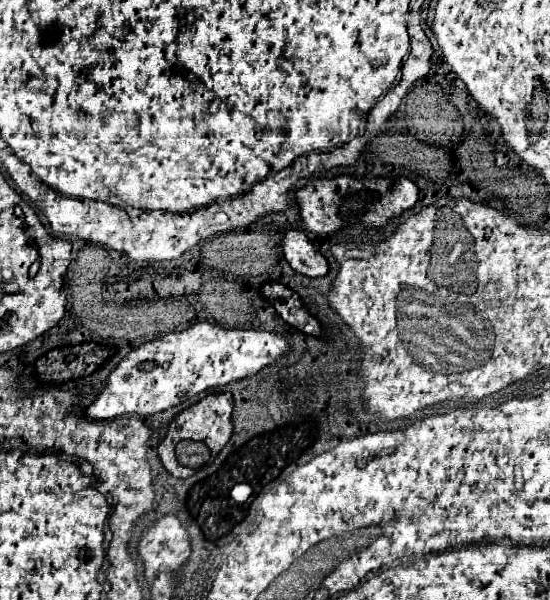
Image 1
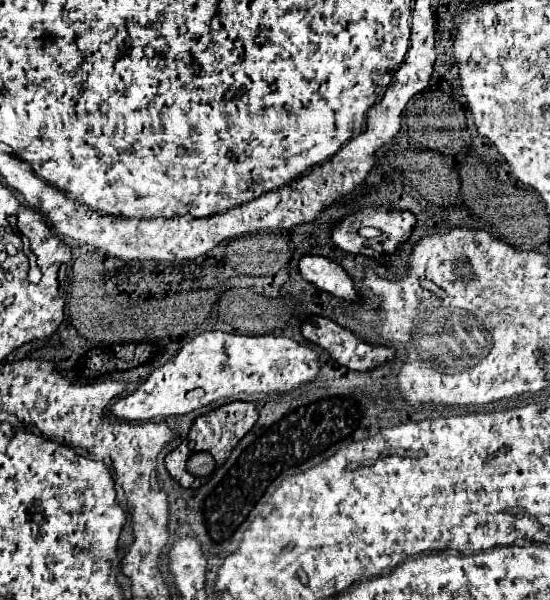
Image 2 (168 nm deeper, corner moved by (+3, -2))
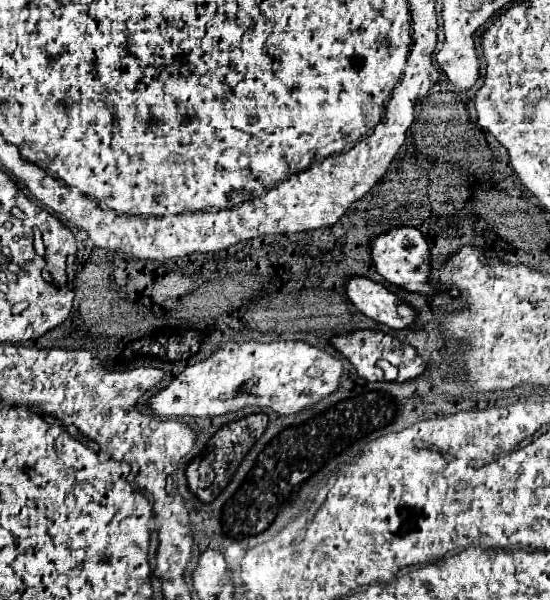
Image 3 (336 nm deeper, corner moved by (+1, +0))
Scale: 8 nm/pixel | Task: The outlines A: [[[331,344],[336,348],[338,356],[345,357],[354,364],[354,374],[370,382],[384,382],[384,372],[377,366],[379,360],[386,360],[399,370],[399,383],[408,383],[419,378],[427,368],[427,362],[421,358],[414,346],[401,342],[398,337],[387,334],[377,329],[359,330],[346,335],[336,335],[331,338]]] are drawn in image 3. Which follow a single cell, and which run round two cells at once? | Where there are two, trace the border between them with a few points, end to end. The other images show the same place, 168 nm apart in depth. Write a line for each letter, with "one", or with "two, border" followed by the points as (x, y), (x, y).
A: one

